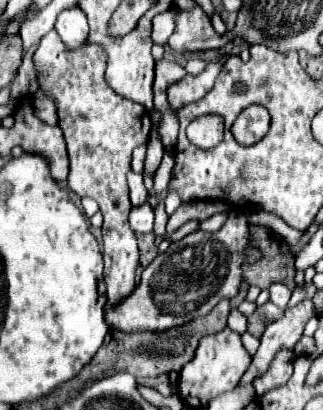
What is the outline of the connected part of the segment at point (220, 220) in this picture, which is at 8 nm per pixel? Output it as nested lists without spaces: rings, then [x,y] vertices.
[[[228,211],[217,213],[216,215],[213,215],[212,217],[201,221],[199,229],[210,233],[214,233],[218,231],[218,229],[220,229],[220,227],[222,227],[222,225],[226,222],[228,215]]]

